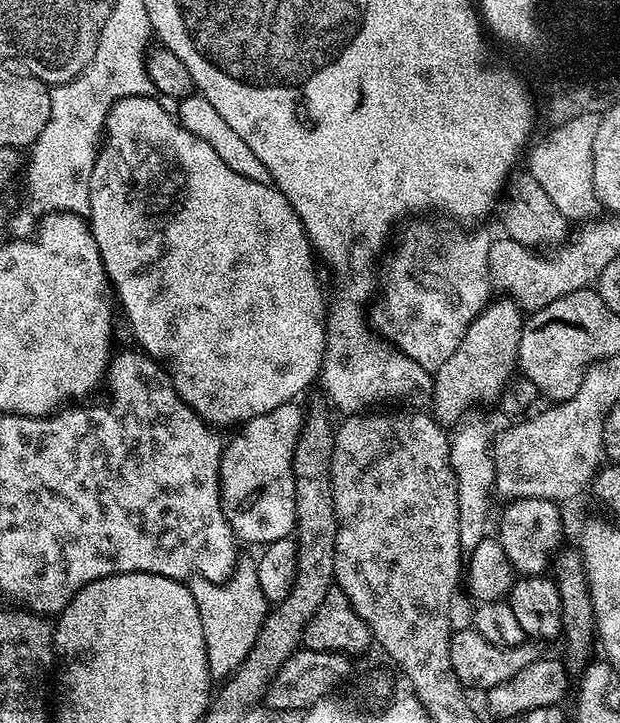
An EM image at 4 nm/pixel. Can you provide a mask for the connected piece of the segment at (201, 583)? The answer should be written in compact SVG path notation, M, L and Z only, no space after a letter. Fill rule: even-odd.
M237 559L236 569L223 584L215 584L198 576L191 581L190 587L201 614L208 651L208 671L213 677L227 678L244 661L246 654L250 654L270 611L268 599L264 597L262 586L258 584L256 560Z

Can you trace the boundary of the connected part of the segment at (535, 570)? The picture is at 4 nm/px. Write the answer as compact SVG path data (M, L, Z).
M526 498L513 500L500 516L498 539L506 558L512 564L513 573L525 576L543 576L562 548L560 539L564 536L564 520L560 517L561 505L554 500Z

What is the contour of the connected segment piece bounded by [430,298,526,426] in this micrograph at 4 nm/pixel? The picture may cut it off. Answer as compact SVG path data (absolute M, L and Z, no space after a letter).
M493 299L480 311L480 317L472 323L470 330L466 330L466 338L462 338L462 342L458 342L458 350L454 350L454 354L450 354L450 358L434 373L430 408L435 419L439 420L441 425L458 425L469 413L478 409L476 407L479 404L494 403L495 405L501 399L504 389L508 387L509 381L513 379L514 373L517 371L518 346L522 342L522 330L526 316L515 300L500 299L504 300Z

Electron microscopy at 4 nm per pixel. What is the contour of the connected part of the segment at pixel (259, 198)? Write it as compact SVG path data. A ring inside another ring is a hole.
M131 96L116 100L110 110L110 114L104 123L104 137L102 147L97 151L96 161L94 162L94 174L90 174L90 210L86 214L87 223L92 229L92 237L100 251L100 257L104 263L104 273L108 275L108 283L115 299L118 301L118 308L124 311L124 316L128 319L128 324L132 327L132 336L137 340L139 347L147 352L153 360L159 362L166 369L168 377L172 379L172 385L175 386L177 394L194 409L199 416L208 424L217 429L224 430L227 424L236 424L243 426L248 420L258 418L262 414L270 414L270 410L278 410L278 406L291 404L313 383L317 383L320 368L324 364L324 338L326 335L326 292L320 289L320 280L316 277L316 264L312 243L308 240L308 235L304 232L304 227L300 224L300 215L290 206L290 202L279 192L272 184L263 184L262 182L253 182L251 178L242 178L242 174L237 174L235 170L230 170L218 154L214 154L211 146L206 146L202 138L194 138L174 119L173 113L167 112L163 103L159 99L150 96Z

